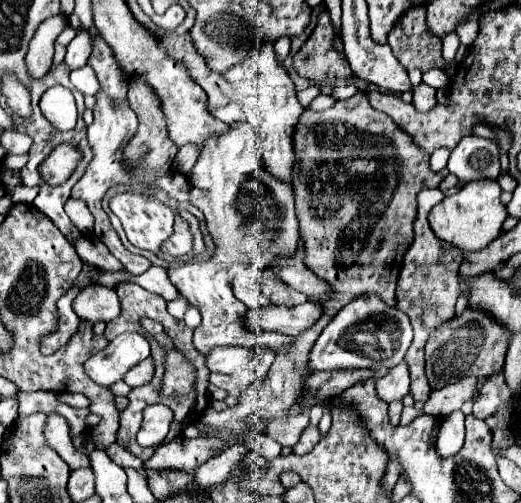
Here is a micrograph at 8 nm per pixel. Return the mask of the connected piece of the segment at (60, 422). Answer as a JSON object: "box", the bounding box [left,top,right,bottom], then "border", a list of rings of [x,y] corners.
{"box":[45,414,89,468],"border":[[[59,414],[47,416],[47,426],[45,426],[45,438],[51,448],[57,450],[57,454],[69,462],[71,468],[87,468],[89,466],[89,456],[79,452],[71,440],[69,440],[69,426],[67,420]]]}

